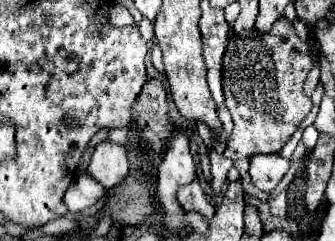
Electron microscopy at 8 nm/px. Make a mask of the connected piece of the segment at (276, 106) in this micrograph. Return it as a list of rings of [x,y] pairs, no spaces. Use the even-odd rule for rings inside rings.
[[[280,17],[276,25],[268,33],[256,33],[252,29],[252,35],[248,37],[232,37],[228,43],[228,49],[222,59],[222,89],[224,89],[224,103],[234,119],[232,135],[226,139],[224,157],[238,161],[244,157],[252,157],[258,153],[278,153],[286,141],[292,137],[292,133],[298,129],[300,121],[310,113],[312,101],[304,95],[304,81],[312,69],[312,57],[310,57],[310,45],[308,41],[300,39],[294,25]]]

